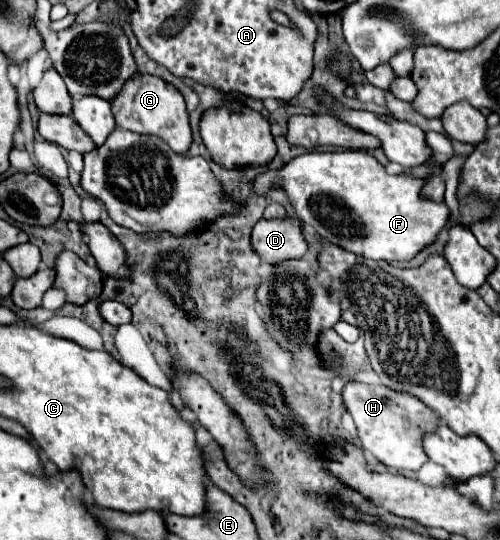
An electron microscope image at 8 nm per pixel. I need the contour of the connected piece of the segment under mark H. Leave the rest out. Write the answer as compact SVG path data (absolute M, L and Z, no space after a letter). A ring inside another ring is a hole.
M348 382L342 390L342 400L354 418L362 450L376 456L382 464L400 470L418 470L428 460L422 450L422 436L434 430L440 420L418 398L384 386Z

